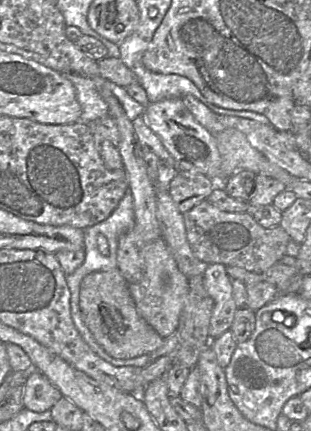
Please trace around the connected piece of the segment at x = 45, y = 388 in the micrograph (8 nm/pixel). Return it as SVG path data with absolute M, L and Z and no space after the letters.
M41 372L32 373L26 380L23 404L24 409L42 413L51 410L61 399L60 391Z

